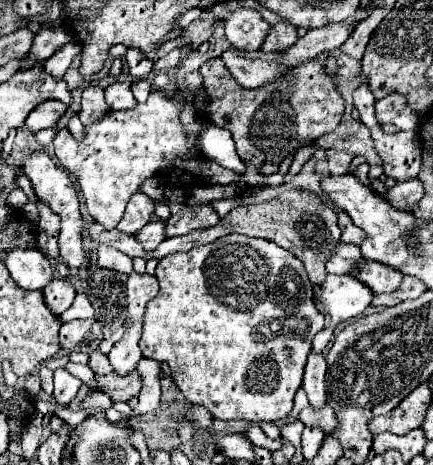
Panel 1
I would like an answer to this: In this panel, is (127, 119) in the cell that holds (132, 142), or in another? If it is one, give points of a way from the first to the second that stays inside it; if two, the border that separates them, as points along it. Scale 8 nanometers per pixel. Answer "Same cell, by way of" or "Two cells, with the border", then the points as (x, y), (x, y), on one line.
Same cell, by way of (129, 132)

